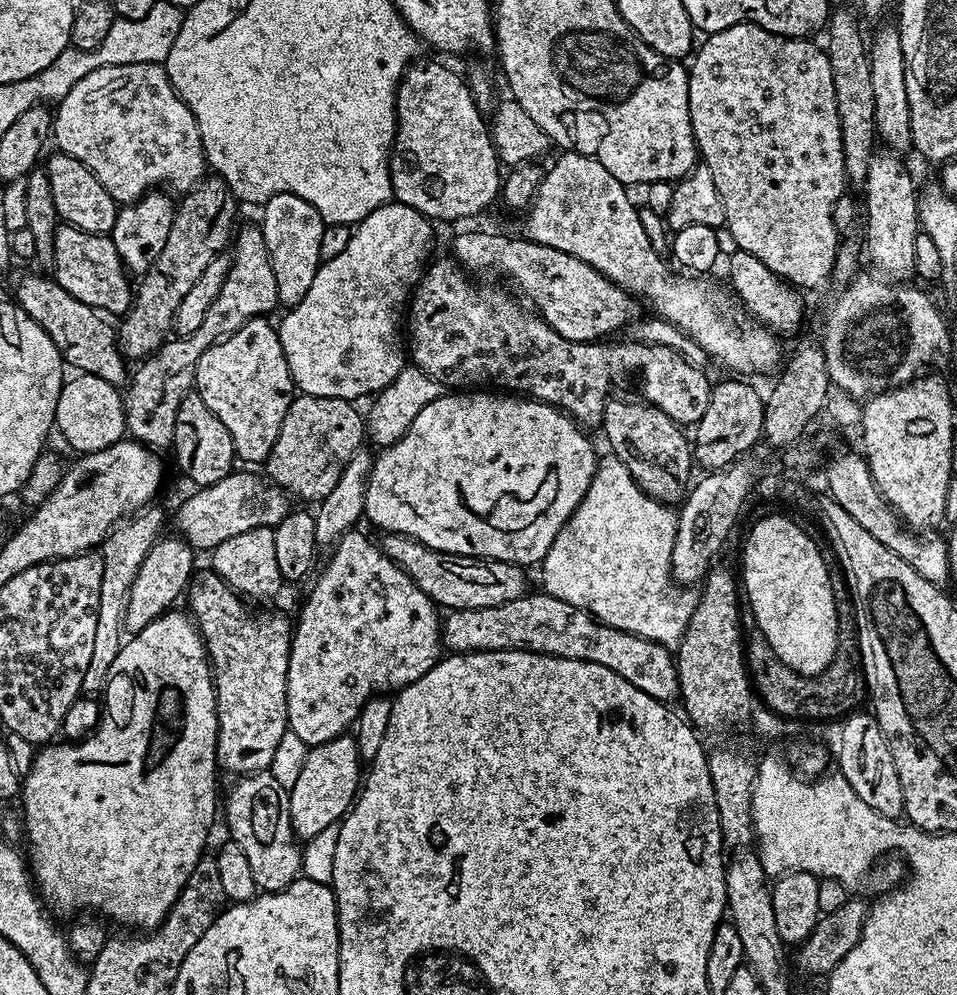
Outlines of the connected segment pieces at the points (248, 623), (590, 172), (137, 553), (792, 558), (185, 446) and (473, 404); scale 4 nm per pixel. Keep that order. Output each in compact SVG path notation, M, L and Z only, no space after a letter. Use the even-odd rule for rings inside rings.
M200 570L192 576L186 589L187 600L187 611L200 630L212 665L219 767L235 774L267 772L282 734L289 731L286 682L293 625L280 612L251 612L240 593L211 570Z
M569 150L565 156L560 156L553 162L552 169L549 167L544 173L527 213L528 221L524 224L525 230L528 231L525 232L527 239L542 246L550 246L554 250L562 250L594 266L594 270L598 270L641 301L649 300L656 311L653 313L659 319L667 320L680 329L685 336L693 339L707 352L709 357L717 356L726 367L733 368L736 371L733 373L744 374L740 372L748 372L751 368L756 372L768 372L776 363L779 365L781 360L780 348L776 345L777 337L767 327L755 326L756 328L744 328L739 332L728 321L727 314L716 305L716 300L704 281L707 279L697 278L692 274L681 274L679 271L671 272L668 269L669 261L664 261L656 253L656 248L644 229L644 220L640 217L639 210L632 205L628 192L626 185L618 182L618 178L614 178L614 174L610 174L610 170L606 170L606 166L602 166L602 162L598 162L595 155Z
M157 506L140 509L127 517L119 526L112 529L104 539L98 551L102 558L102 587L98 594L98 626L94 629L94 647L90 654L90 663L86 665L86 675L82 677L81 693L85 697L99 697L108 681L110 666L114 666L114 658L118 658L122 645L126 640L124 615L128 609L130 586L134 586L134 578L138 578L142 562L146 554L161 539L164 528L164 512Z
M768 516L749 530L748 541L744 544L742 592L747 607L748 604L752 607L755 627L766 634L766 642L774 646L774 654L778 654L783 664L803 676L820 676L826 671L840 646L834 580L822 562L817 541L811 540L799 523L796 525L784 516Z
M195 390L188 392L176 411L174 434L171 447L176 448L176 460L180 468L193 480L196 488L205 488L214 482L222 482L234 471L238 457L234 450L234 442L230 438L230 430L222 426L222 422L215 416L214 410L202 402L202 398Z
M456 390L451 394L441 394L434 402L430 402L430 406L422 406L418 418L410 422L410 430L406 430L398 442L375 453L366 486L364 516L374 527L381 528L381 533L397 532L400 536L409 536L439 552L449 552L455 556L479 556L486 560L501 560L521 566L539 565L550 550L554 538L558 538L562 526L582 502L596 473L598 455L592 449L587 435L589 433L575 423L568 413L552 404L543 404L541 400L525 398L520 394L497 394L492 390Z

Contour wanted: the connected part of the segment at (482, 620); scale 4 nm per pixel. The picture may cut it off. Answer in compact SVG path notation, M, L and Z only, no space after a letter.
M525 594L514 602L485 608L457 608L442 620L442 644L449 653L522 650L582 662L594 662L622 674L650 698L672 702L680 691L673 653L663 644L611 628L595 620L586 610L547 594Z

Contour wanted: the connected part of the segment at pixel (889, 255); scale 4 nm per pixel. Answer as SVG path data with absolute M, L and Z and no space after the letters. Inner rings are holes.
M891 150L877 151L870 158L867 181L862 185L862 212L868 215L868 256L877 273L893 282L904 282L915 273L914 242L921 235L918 187L901 157Z

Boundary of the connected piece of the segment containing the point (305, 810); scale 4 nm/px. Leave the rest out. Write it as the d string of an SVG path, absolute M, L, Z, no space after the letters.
M351 735L309 747L306 762L302 762L302 774L298 774L298 782L294 782L288 794L292 831L306 842L314 838L314 834L322 834L326 826L339 824L348 815L361 787L362 761Z

